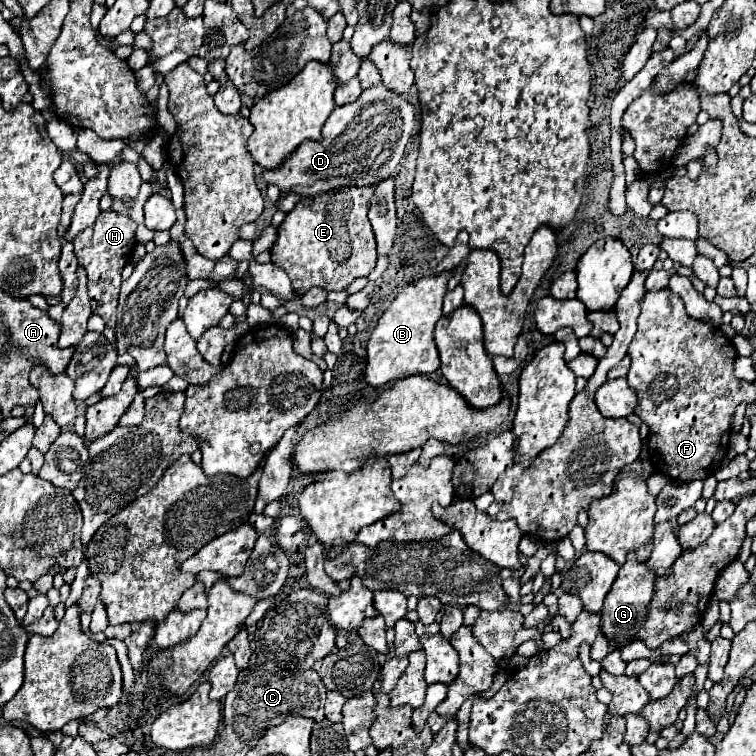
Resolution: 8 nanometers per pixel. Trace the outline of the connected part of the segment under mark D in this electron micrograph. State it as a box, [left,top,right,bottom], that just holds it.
[263,83,419,197]

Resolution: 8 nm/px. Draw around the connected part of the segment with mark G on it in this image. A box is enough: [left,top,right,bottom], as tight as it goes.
[601,555,655,649]

